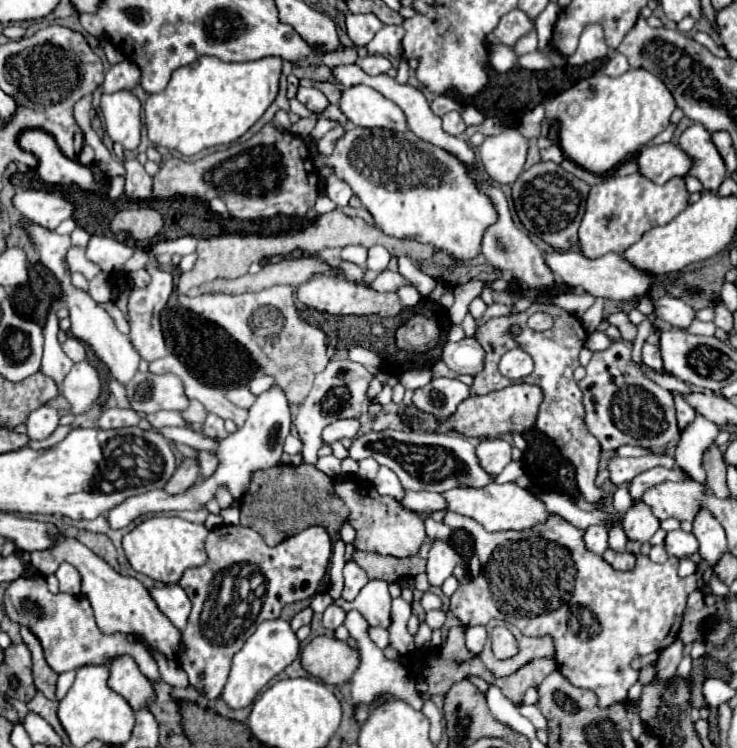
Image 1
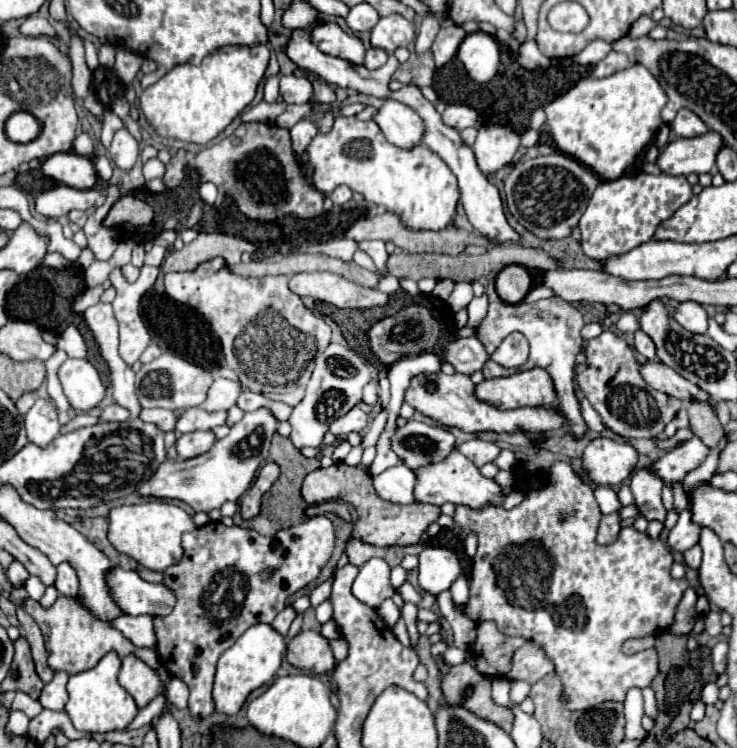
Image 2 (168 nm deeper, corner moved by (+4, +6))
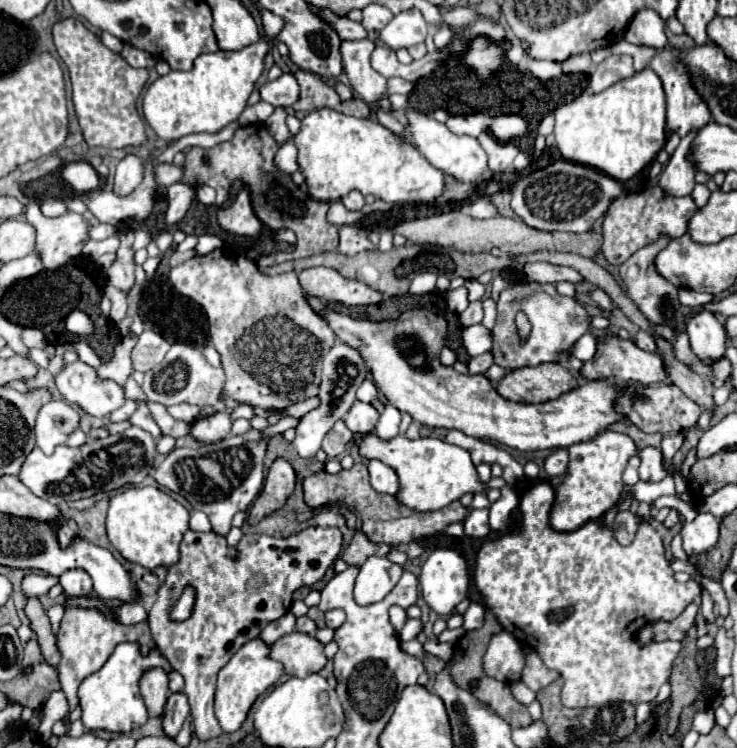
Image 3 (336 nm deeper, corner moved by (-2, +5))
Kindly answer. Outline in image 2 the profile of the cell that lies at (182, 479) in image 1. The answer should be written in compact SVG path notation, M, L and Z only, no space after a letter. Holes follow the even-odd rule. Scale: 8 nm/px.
M192 431L192 433L186 433L186 435L182 435L176 441L178 459L186 461L186 459L202 455L202 453L210 451L210 447L214 445L214 441L216 439L214 439L212 431Z

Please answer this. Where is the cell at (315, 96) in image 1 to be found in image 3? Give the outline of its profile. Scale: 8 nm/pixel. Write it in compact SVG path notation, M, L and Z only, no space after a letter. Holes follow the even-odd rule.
M282 74L280 78L260 86L260 98L274 106L292 106L300 96L300 86L292 74Z

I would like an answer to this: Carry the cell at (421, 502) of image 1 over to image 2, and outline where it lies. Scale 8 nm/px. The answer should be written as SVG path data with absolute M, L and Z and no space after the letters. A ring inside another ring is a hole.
M402 465L390 467L390 471L384 471L382 475L372 477L372 481L374 481L376 493L382 499L400 503L400 505L416 503L416 497L414 497L416 475L406 467L402 467Z

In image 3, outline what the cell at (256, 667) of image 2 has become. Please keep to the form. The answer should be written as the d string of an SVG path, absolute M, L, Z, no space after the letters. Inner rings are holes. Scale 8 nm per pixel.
M260 638L246 642L218 674L214 712L216 712L216 718L222 726L222 730L236 732L242 726L242 722L246 720L246 714L248 714L250 706L256 702L256 698L260 694L264 694L270 686L274 686L282 674L284 674L284 666L280 662L274 662L272 658L268 658L268 644L264 644Z

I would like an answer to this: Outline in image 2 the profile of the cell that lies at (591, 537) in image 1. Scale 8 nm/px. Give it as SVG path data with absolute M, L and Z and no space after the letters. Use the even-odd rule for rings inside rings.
M610 513L610 515L602 515L600 523L598 523L598 535L596 541L600 545L610 545L616 541L618 537L618 529L620 529L620 517L618 513Z

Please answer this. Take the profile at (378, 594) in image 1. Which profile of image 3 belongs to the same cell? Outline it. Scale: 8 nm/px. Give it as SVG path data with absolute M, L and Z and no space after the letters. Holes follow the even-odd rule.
M370 556L358 572L354 586L354 600L358 604L380 602L400 580L402 566L390 562L388 558Z

